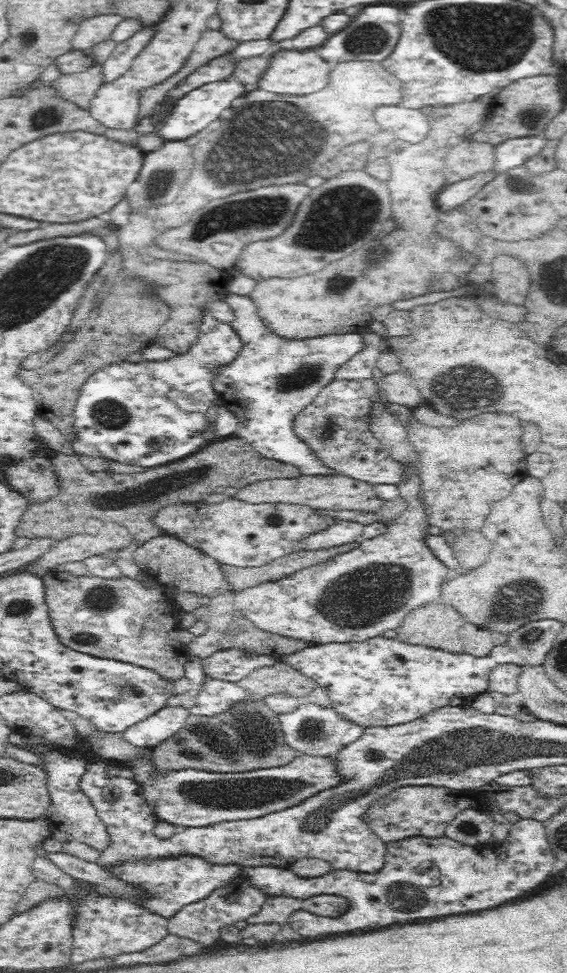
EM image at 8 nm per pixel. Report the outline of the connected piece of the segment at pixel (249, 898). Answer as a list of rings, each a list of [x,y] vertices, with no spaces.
[[[240,874],[229,883],[210,892],[206,898],[182,907],[174,916],[167,919],[170,933],[188,937],[202,944],[216,944],[220,940],[220,929],[236,922],[244,923],[249,916],[259,912],[269,896],[256,887],[248,877]]]

